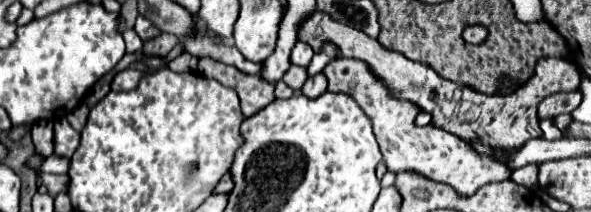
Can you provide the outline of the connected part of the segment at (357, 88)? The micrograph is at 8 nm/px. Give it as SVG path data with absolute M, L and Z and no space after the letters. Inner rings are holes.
M336 59L330 61L322 69L322 73L328 79L328 91L348 93L360 105L360 109L370 117L388 171L392 173L414 171L428 177L430 181L452 185L460 195L472 195L476 189L480 189L486 183L510 179L512 171L504 163L496 161L496 157L474 153L474 149L470 149L468 143L434 125L416 127L414 119L420 113L420 107L414 105L412 101L394 99L388 93L388 87L370 73L364 61Z

